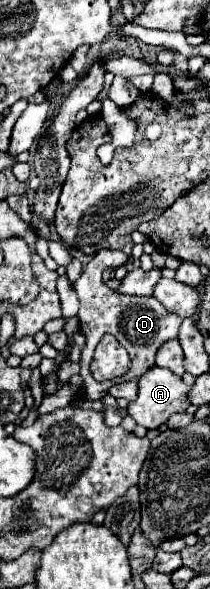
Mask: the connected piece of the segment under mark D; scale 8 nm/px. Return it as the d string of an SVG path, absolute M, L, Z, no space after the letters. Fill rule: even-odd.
M102 249L90 259L90 263L84 267L80 279L74 283L74 289L76 289L78 299L80 299L80 311L78 311L80 331L86 337L86 347L82 349L82 359L80 359L80 367L82 367L80 375L84 377L80 397L90 399L90 401L100 399L113 385L130 381L132 377L140 377L150 367L154 367L156 349L164 341L178 337L178 327L182 321L182 317L168 313L154 297L128 297L128 295L122 295L122 293L106 287L102 283L102 269L104 267L116 267L118 263L122 263L122 255L118 251ZM104 333L112 333L120 341L120 345L126 347L132 365L130 365L130 371L125 375L111 381L98 383L90 373L90 361L92 361L92 353L94 353L96 345Z

